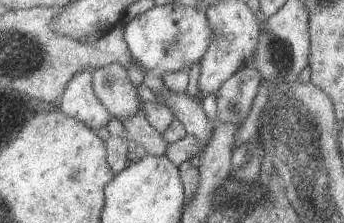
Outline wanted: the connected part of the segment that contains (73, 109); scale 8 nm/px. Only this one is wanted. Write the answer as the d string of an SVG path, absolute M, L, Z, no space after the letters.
M85 68L76 73L59 99L58 108L67 115L80 119L94 130L107 129L113 115L95 93L95 70L97 69Z

